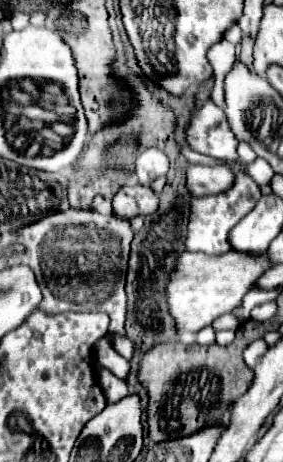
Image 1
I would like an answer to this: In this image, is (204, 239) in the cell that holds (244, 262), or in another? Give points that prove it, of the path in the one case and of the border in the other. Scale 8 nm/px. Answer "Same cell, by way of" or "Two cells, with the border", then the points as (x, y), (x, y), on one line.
Two cells, with the border (188, 252), (199, 252), (210, 256), (219, 256), (224, 255), (225, 253), (228, 253), (232, 250)

